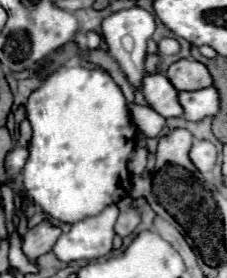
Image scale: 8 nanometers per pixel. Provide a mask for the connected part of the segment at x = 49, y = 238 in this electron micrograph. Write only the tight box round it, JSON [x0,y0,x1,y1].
[22,220,62,262]

